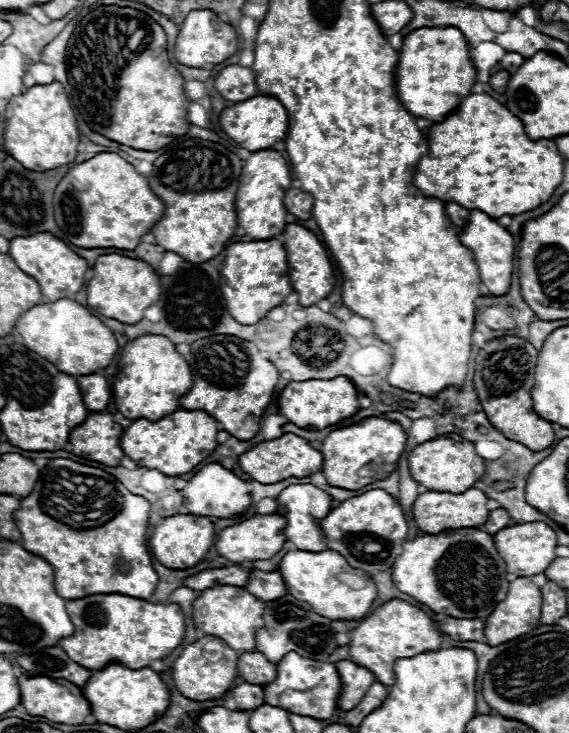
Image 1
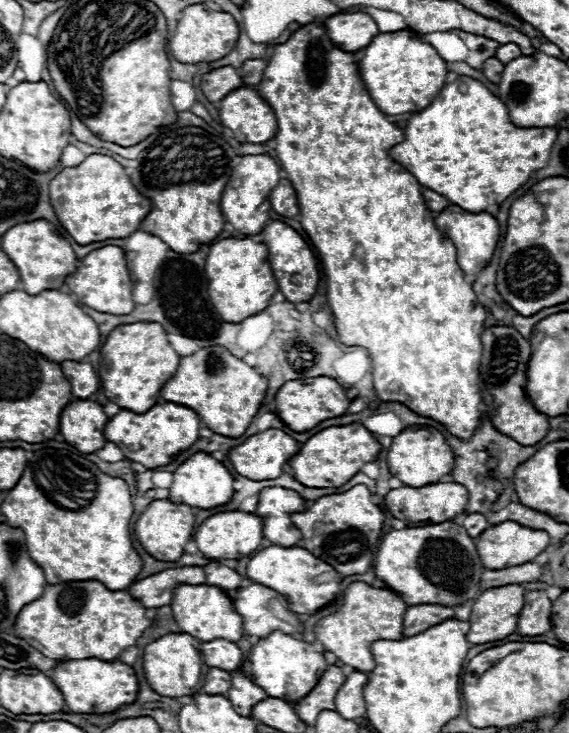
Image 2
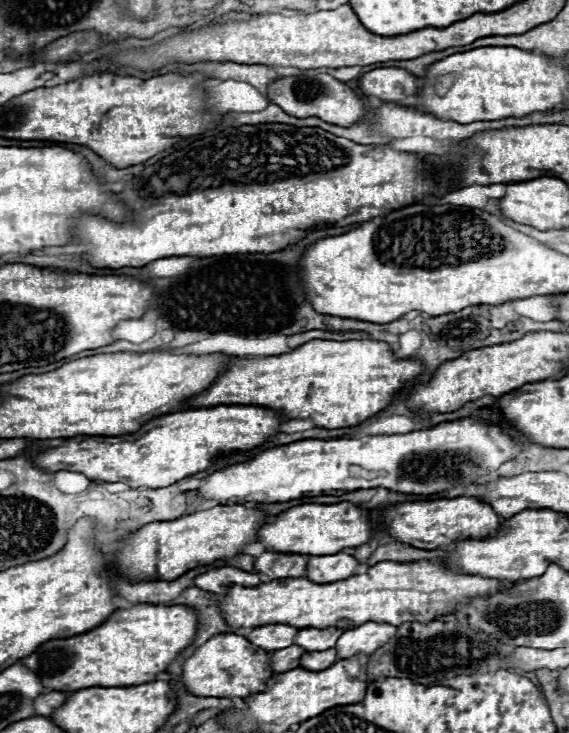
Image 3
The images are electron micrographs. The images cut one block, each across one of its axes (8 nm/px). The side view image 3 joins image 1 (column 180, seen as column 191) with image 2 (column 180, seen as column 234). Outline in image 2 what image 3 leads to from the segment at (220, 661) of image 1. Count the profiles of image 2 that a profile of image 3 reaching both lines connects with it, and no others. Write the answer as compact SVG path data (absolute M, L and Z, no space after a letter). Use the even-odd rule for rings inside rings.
M166 634L150 642L144 648L142 656L142 668L150 688L160 696L170 696L170 698L192 696L192 692L198 692L204 686L204 672L202 672L204 662L198 652L198 646L200 640L196 640L190 634Z

